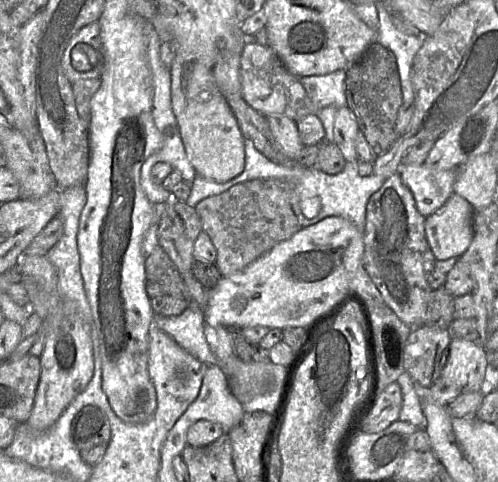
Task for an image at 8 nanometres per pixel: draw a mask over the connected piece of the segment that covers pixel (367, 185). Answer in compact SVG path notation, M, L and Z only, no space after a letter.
M244 135L243 138L244 167L242 171L235 177L220 183L207 180L196 174L192 183L191 194L187 200L190 206L196 208L203 199L219 195L238 183L254 179L294 180L290 201L302 227L313 225L326 217L341 216L354 223L359 229L364 230L368 200L381 187L386 180L385 177L374 174L361 176L358 172L358 161L347 161L344 169L337 174L328 174L315 166L307 167L302 164L283 166L269 160L255 147L251 139L246 138Z

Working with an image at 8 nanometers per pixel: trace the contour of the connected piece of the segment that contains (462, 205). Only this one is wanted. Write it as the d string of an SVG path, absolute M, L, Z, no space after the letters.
M454 192L445 204L426 218L425 233L437 260L460 257L472 242L475 209Z

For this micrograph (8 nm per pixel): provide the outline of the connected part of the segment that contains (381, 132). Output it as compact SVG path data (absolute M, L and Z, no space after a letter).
M372 43L346 71L345 96L359 130L376 156L385 154L399 137L397 113L403 104L400 73L394 53L383 44Z

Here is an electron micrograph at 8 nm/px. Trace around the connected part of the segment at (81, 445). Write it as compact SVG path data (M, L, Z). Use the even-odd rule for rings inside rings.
M96 405L81 408L72 422L70 437L80 453L98 445L108 445L111 429L103 409Z

